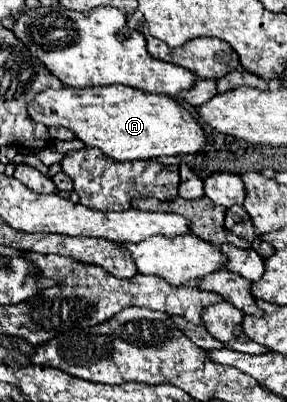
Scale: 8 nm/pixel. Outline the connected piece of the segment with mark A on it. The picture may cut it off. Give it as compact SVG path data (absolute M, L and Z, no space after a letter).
M121 84L81 90L47 88L29 104L29 114L45 126L65 126L73 130L85 146L101 148L107 156L119 162L197 154L207 146L205 130L177 100L165 94L149 94Z

